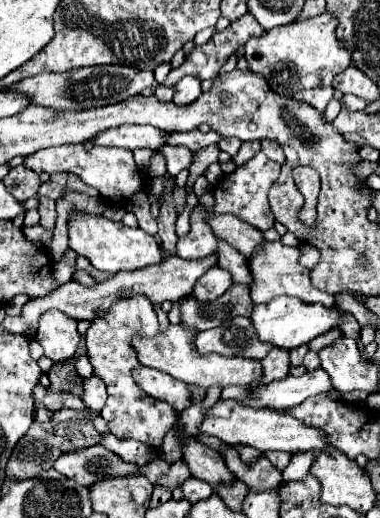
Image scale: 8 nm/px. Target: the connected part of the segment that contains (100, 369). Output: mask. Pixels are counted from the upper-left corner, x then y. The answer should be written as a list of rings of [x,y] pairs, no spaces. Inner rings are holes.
[[[133,295],[117,301],[109,313],[91,321],[91,327],[85,333],[87,339],[87,357],[93,365],[93,373],[101,377],[107,385],[107,403],[101,411],[107,421],[109,433],[117,439],[135,439],[149,447],[159,449],[163,445],[165,433],[177,423],[177,411],[165,401],[157,401],[151,395],[145,395],[133,379],[133,371],[141,367],[137,351],[131,343],[135,337],[153,337],[159,333],[157,315],[151,301],[143,295]]]

